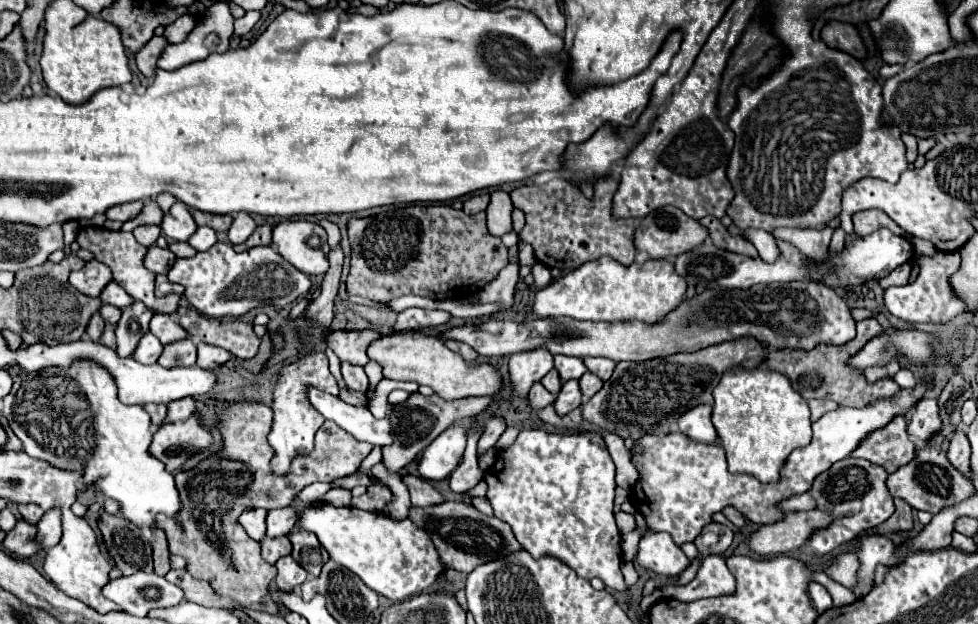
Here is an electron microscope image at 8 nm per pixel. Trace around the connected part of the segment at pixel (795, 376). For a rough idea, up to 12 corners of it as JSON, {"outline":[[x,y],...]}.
{"outline":[[874,317],[858,321],[846,345],[770,351],[804,399],[866,407],[900,393],[894,379],[868,385],[846,367],[868,339],[882,333]]}

